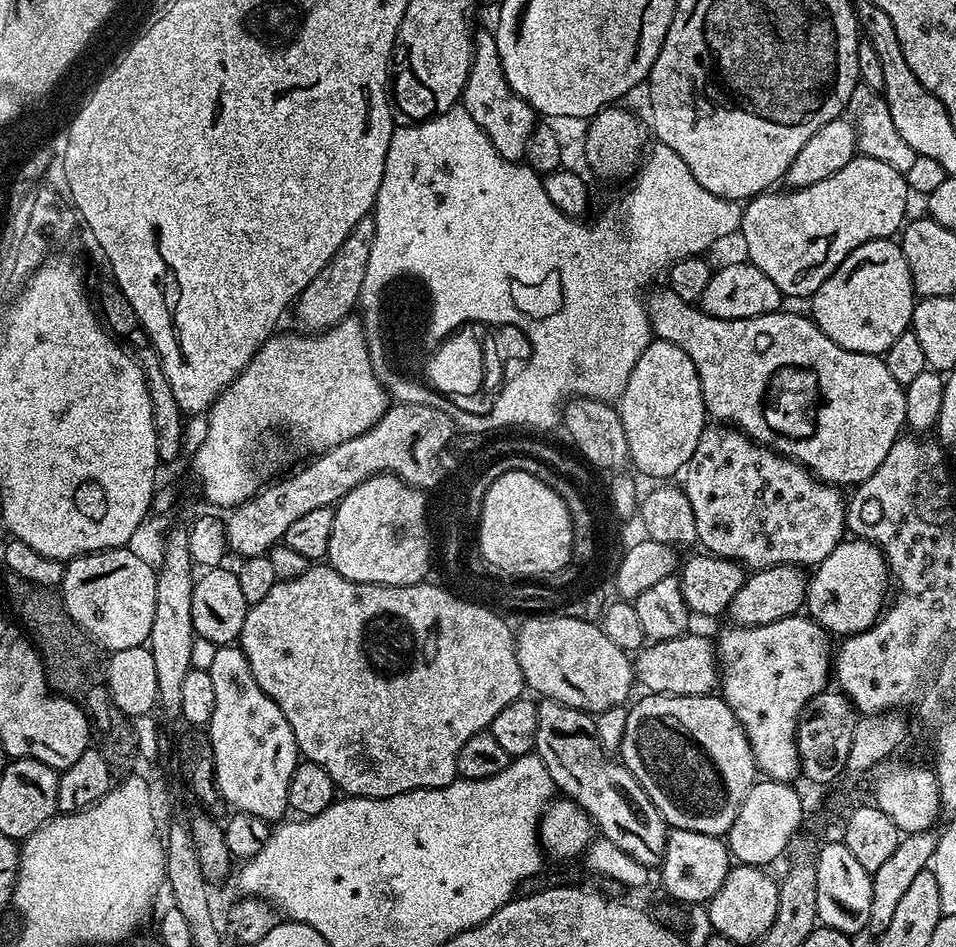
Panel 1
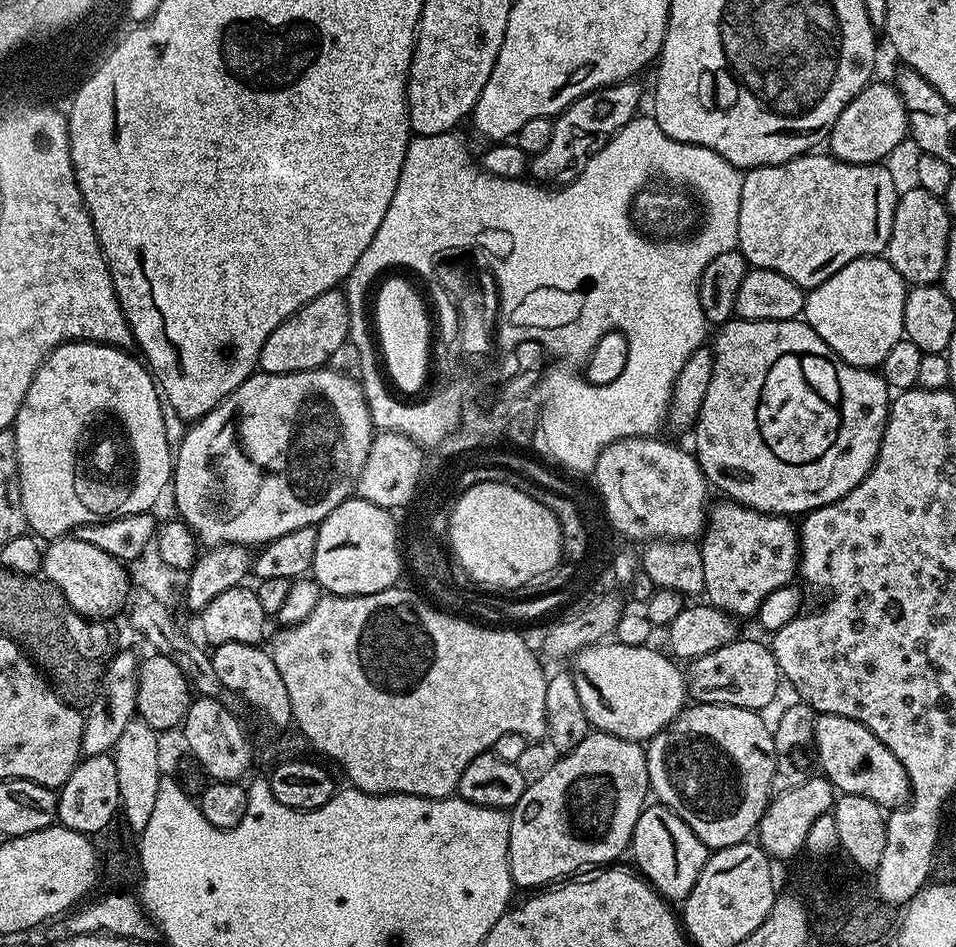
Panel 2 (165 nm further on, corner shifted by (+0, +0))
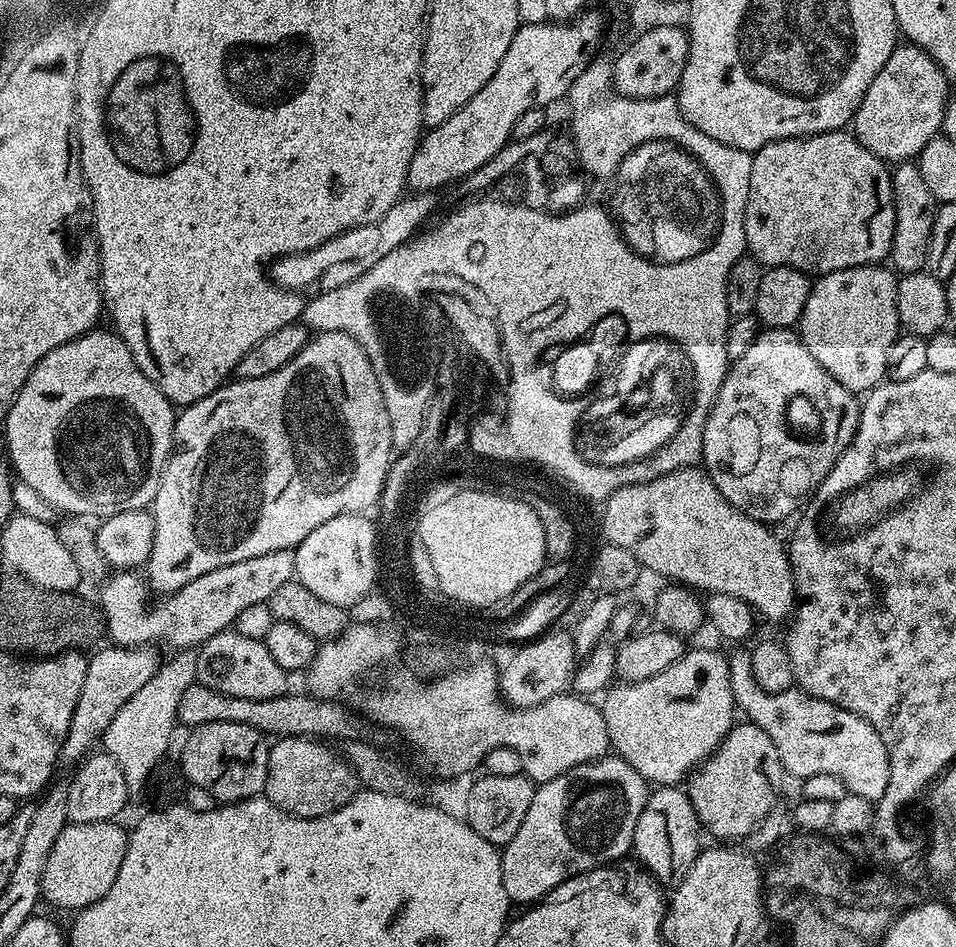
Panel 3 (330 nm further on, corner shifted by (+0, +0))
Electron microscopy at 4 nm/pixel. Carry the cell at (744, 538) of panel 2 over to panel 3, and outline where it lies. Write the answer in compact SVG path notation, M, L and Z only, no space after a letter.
M740 652L728 656L730 682L737 709L758 726L774 742L780 765L790 777L803 778L814 774L840 776L851 795L873 802L886 794L890 782L890 758L878 730L858 714L837 704L797 691L795 694L773 694L762 690L754 678L751 659Z

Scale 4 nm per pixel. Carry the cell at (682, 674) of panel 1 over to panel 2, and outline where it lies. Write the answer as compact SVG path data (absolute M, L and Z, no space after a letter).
M737 638L726 646L714 650L710 654L702 654L696 660L691 661L686 668L686 683L690 689L693 701L701 704L725 704L726 706L738 706L753 710L765 710L776 700L776 691L782 685L780 667L774 658L771 647L767 643L759 644L756 640L743 640Z

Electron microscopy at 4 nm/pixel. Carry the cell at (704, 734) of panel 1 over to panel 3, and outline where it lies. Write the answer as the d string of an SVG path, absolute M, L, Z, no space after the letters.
M743 723L733 726L702 767L686 780L686 791L700 819L701 829L707 835L709 832L712 836L721 836L724 842L739 841L758 826L761 818L777 803L776 787L780 784L780 776L785 775L774 742L770 742L758 726Z

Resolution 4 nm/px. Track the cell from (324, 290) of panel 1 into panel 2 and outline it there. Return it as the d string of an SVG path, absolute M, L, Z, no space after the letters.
M333 290L326 294L318 294L310 302L306 302L270 338L266 338L266 346L262 346L259 371L270 374L290 374L305 372L311 368L322 368L343 344L350 340L350 310L348 300L343 291Z

